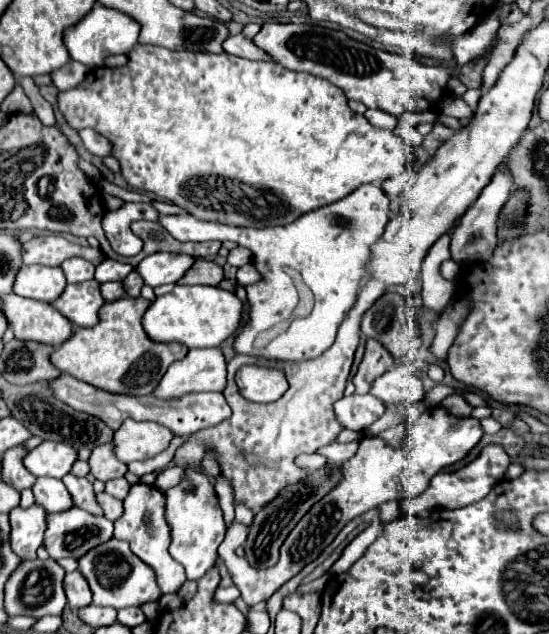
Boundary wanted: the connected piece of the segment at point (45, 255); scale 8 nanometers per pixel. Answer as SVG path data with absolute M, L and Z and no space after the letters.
M36 236L22 244L22 262L24 264L42 264L42 266L60 266L70 256L82 256L94 266L104 260L100 248L82 248L68 242L62 236Z

